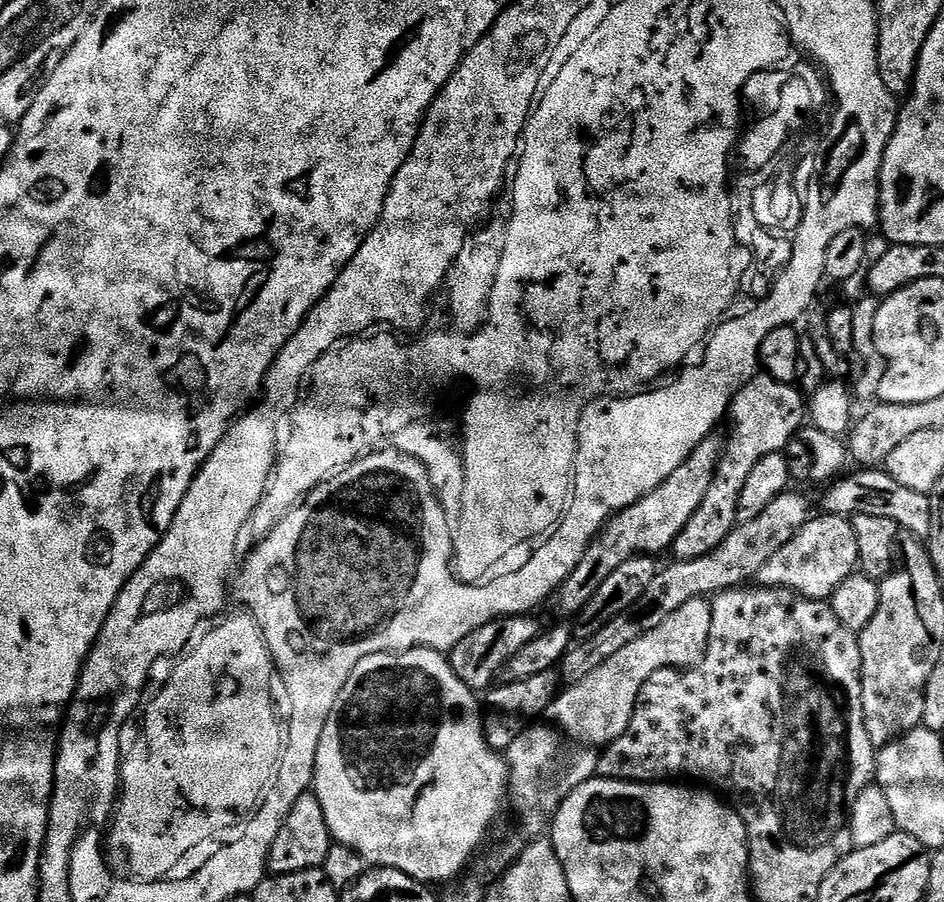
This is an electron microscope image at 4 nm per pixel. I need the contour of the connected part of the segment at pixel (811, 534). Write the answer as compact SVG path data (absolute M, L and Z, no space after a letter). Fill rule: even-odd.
M844 514L813 515L797 530L794 538L778 550L762 566L759 583L766 588L789 588L797 596L811 600L827 601L834 589L853 572L857 571L858 540L851 519Z

